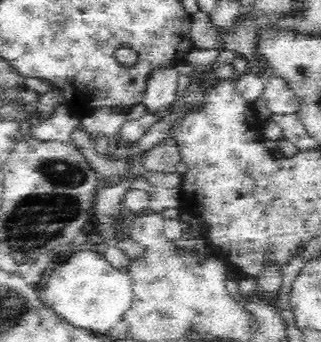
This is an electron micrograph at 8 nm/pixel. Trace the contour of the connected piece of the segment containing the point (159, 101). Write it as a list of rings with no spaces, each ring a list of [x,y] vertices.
[[[175,67],[154,70],[148,78],[142,102],[147,107],[147,111],[159,116],[171,114],[175,94],[182,82],[182,77]]]

